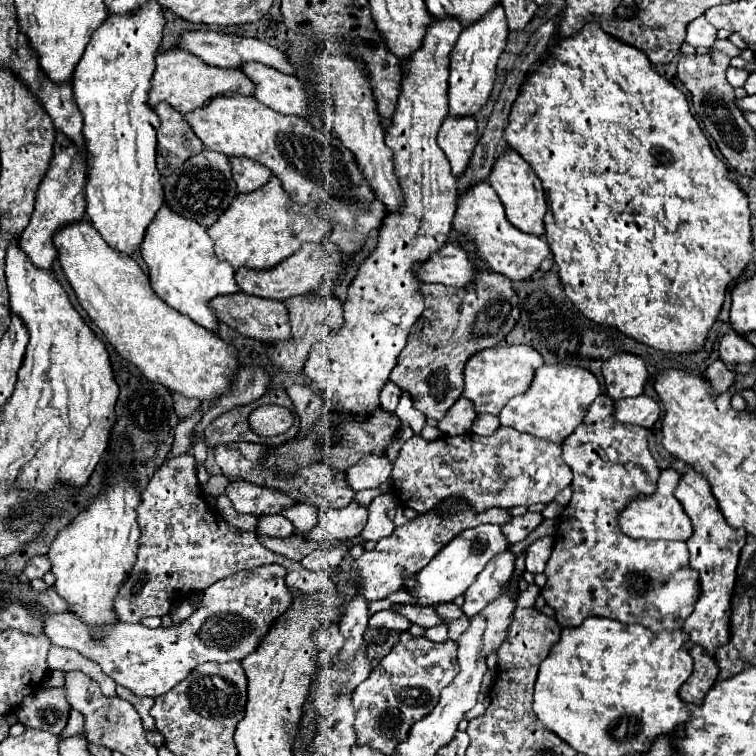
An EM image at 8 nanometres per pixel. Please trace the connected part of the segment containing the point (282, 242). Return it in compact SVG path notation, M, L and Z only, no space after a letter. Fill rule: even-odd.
M272 176L270 182L256 192L238 194L216 224L208 228L218 260L232 264L236 270L242 266L266 270L292 256L304 242L322 242L332 224L316 214L316 206L318 204L292 204L276 176Z

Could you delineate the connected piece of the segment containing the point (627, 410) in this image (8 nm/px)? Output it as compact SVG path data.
M642 394L636 398L616 400L616 418L622 424L636 424L642 428L652 428L660 418L660 406L650 396Z

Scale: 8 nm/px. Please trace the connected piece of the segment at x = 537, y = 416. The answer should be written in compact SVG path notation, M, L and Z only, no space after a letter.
M542 364L534 372L532 386L524 394L510 398L508 404L502 408L500 424L554 444L562 444L584 420L590 404L598 394L600 394L600 384L592 372L580 366Z

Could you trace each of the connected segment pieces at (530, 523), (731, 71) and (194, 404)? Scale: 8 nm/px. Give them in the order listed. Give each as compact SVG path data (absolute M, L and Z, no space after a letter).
M526 512L524 516L512 518L508 524L502 526L502 534L506 536L508 544L516 544L522 542L538 524L542 522L542 514L534 514L534 512Z
M728 68L728 82L730 82L734 88L744 86L746 76L748 76L748 72L742 70L742 68Z
M172 392L172 398L174 398L174 408L176 408L180 420L186 418L186 416L190 416L200 406L200 400L196 400L196 398L184 398L178 392Z

